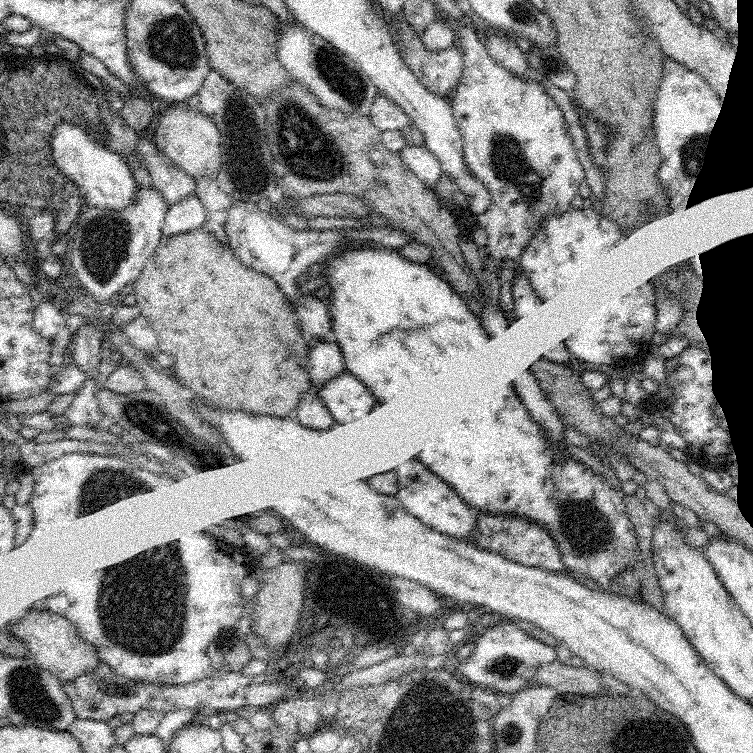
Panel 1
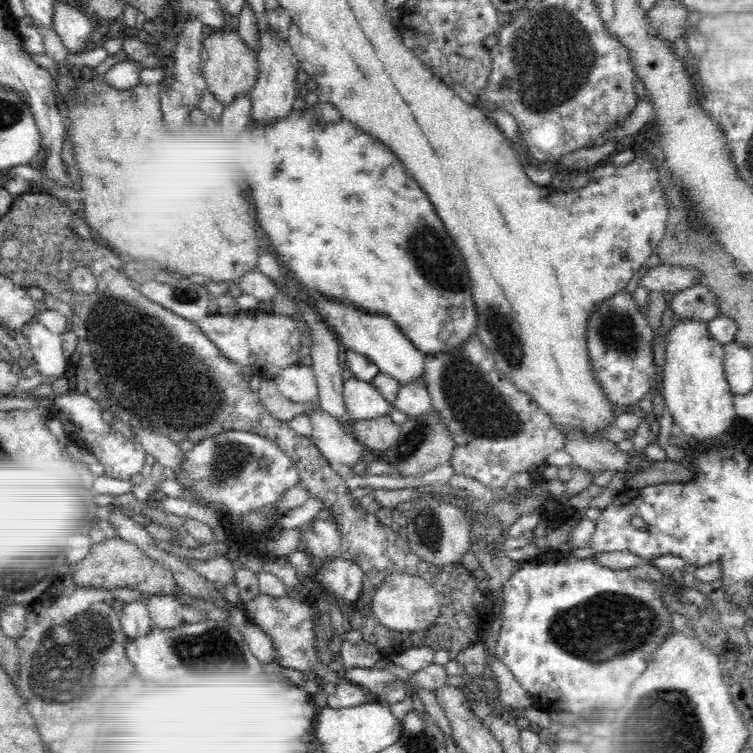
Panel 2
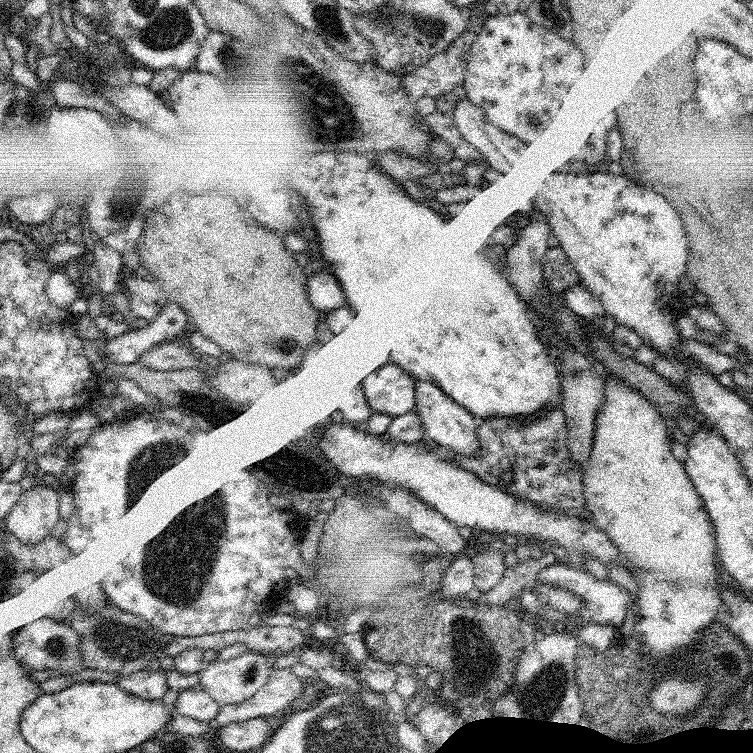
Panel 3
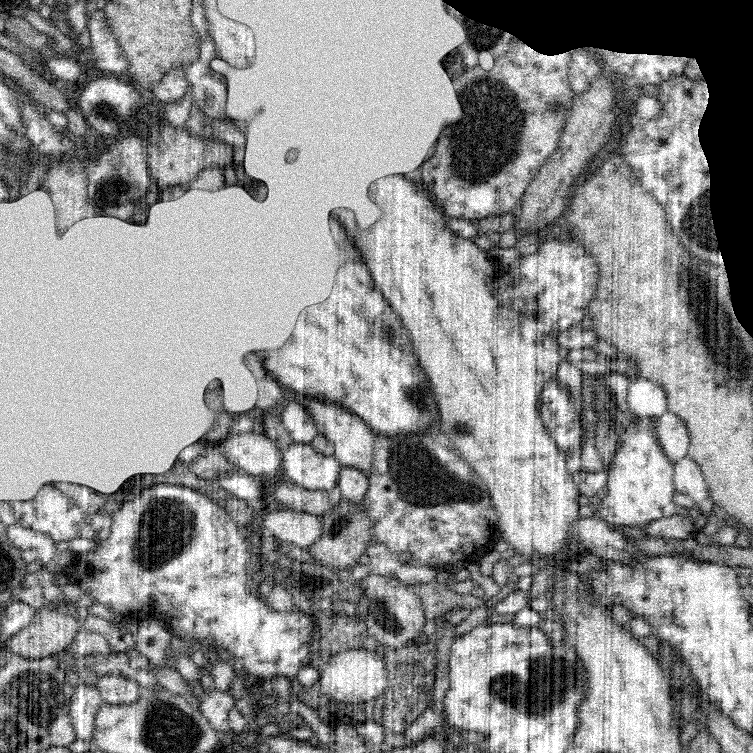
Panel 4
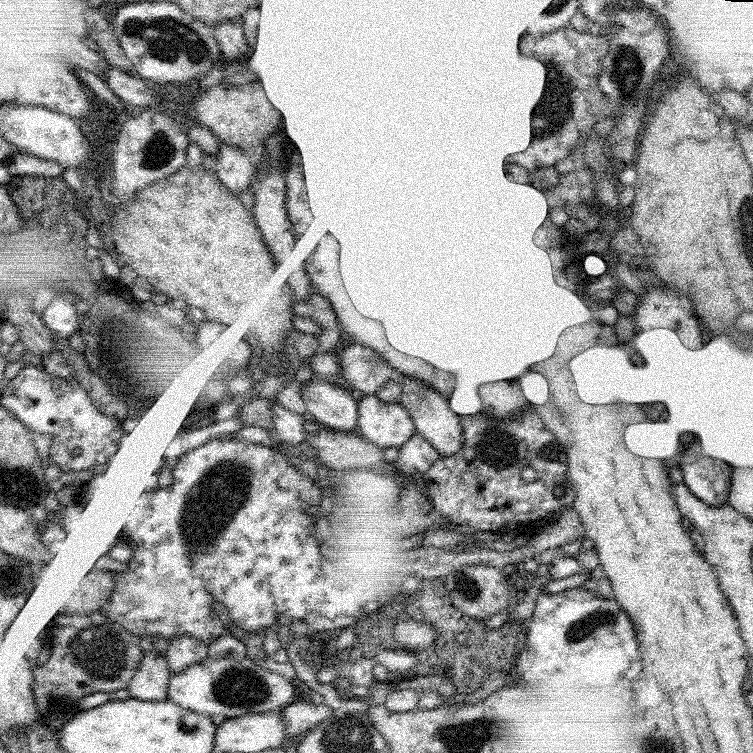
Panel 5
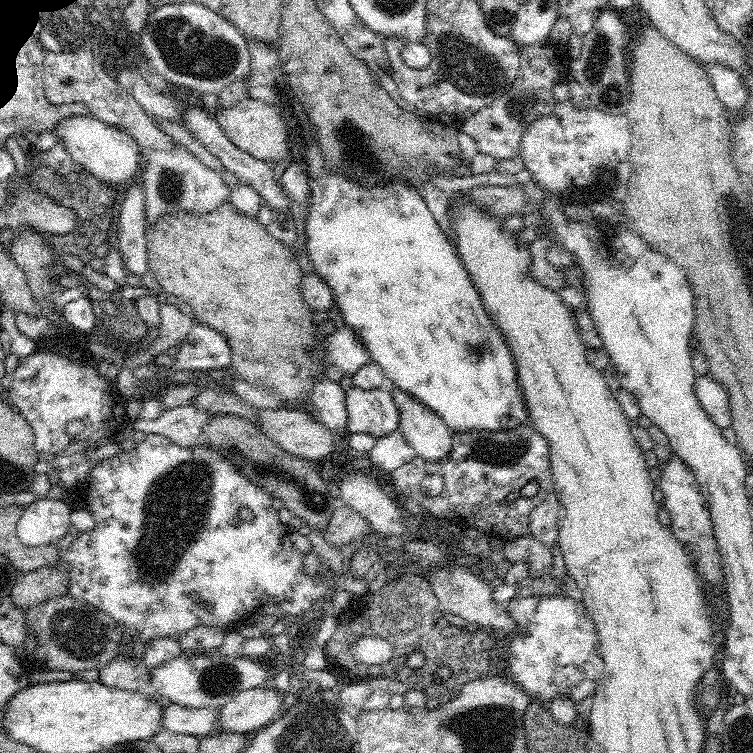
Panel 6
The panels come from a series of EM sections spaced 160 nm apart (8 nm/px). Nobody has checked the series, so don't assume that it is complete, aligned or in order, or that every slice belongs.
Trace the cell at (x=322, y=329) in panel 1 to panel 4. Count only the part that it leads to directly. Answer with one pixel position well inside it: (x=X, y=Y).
(x=298, y=422)

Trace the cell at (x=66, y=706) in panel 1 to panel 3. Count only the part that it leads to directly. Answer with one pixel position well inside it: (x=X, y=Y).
(x=45, y=644)

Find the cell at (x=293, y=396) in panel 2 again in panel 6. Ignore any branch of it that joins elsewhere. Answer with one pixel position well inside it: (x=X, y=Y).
(x=330, y=398)

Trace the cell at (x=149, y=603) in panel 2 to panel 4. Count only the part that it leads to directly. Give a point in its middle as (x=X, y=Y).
(x=115, y=691)

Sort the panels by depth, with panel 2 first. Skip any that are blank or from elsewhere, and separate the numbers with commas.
2, 4, 5, 6, 3, 1

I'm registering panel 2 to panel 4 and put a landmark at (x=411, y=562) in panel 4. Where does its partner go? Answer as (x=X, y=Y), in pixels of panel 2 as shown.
(x=467, y=502)

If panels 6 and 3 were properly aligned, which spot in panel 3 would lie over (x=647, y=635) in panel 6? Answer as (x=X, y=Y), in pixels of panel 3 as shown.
(x=678, y=579)

